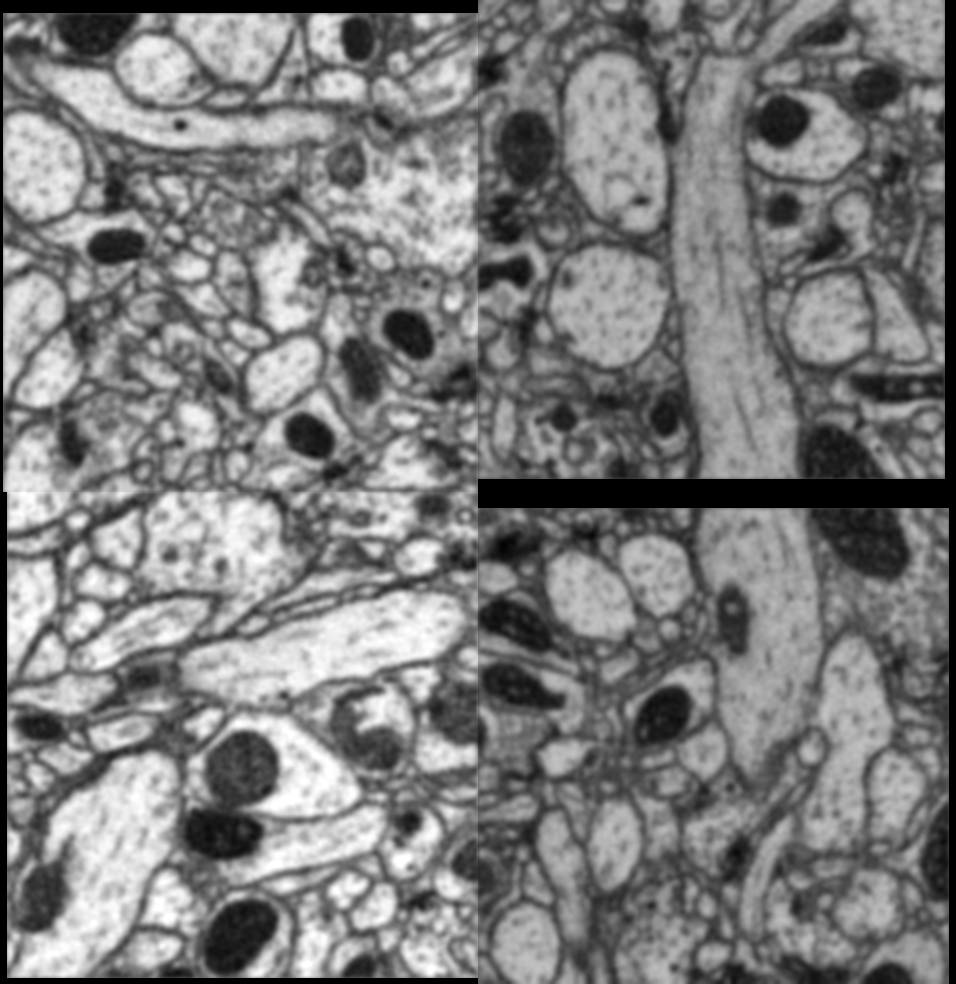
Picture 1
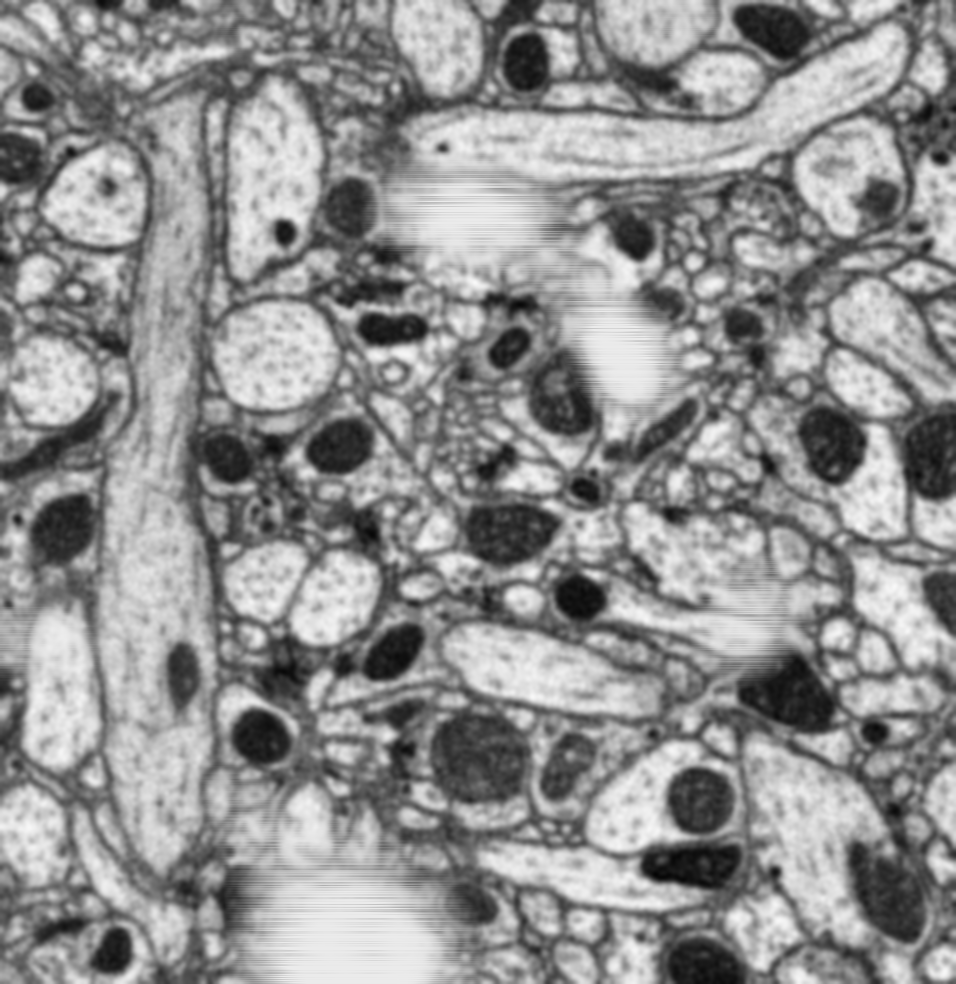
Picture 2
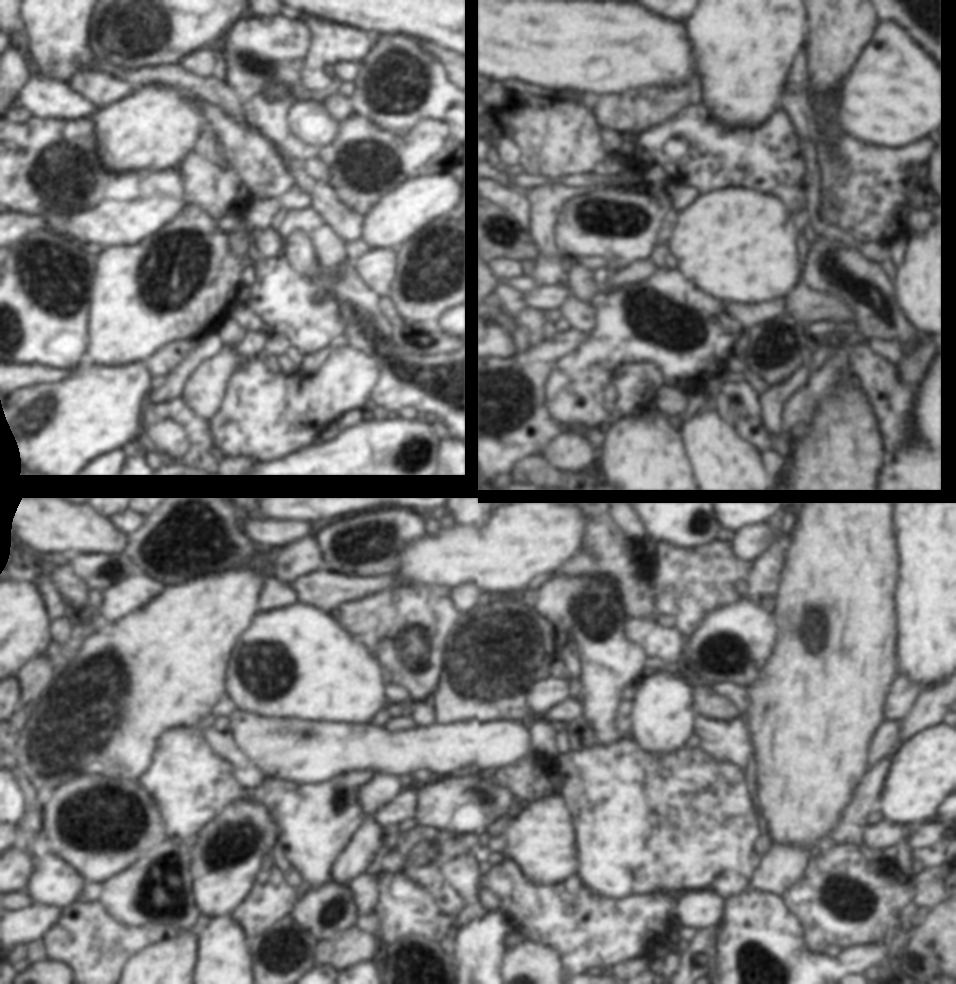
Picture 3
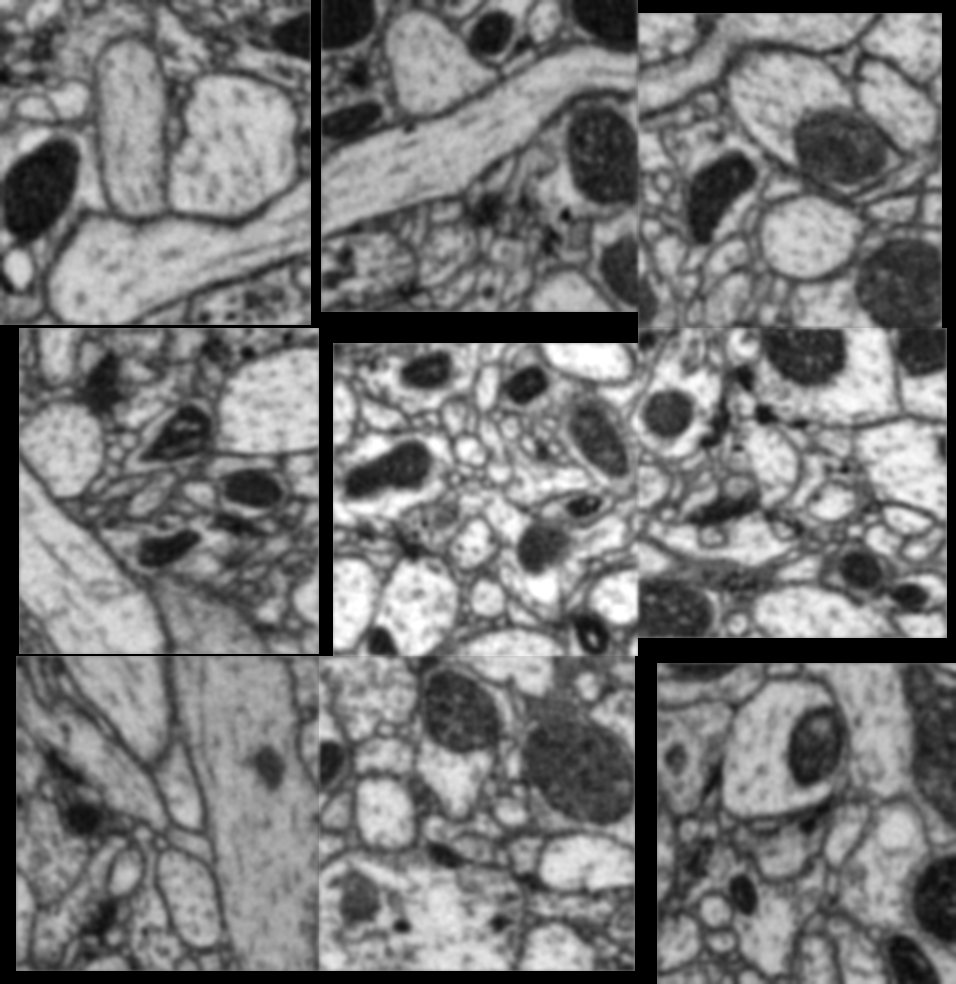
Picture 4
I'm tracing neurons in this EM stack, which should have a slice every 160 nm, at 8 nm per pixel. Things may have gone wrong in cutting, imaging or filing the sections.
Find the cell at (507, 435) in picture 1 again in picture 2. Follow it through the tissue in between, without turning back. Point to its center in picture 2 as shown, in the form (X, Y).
(397, 419)

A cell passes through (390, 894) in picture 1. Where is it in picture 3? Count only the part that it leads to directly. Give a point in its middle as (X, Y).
(364, 845)

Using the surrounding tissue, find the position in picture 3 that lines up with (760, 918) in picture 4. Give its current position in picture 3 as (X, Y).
(329, 807)

